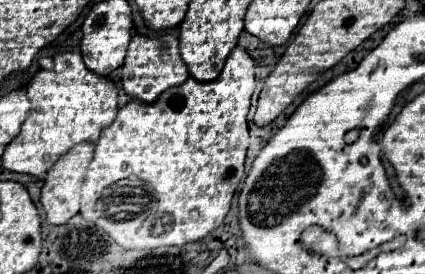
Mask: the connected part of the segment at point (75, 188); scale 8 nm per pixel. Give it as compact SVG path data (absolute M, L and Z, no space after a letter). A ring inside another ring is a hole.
M79 143L71 147L63 159L59 159L51 171L47 171L43 189L41 189L41 205L47 215L49 225L65 225L73 215L79 213L79 195L81 195L81 183L85 177L85 171L89 167L93 155L93 143Z

